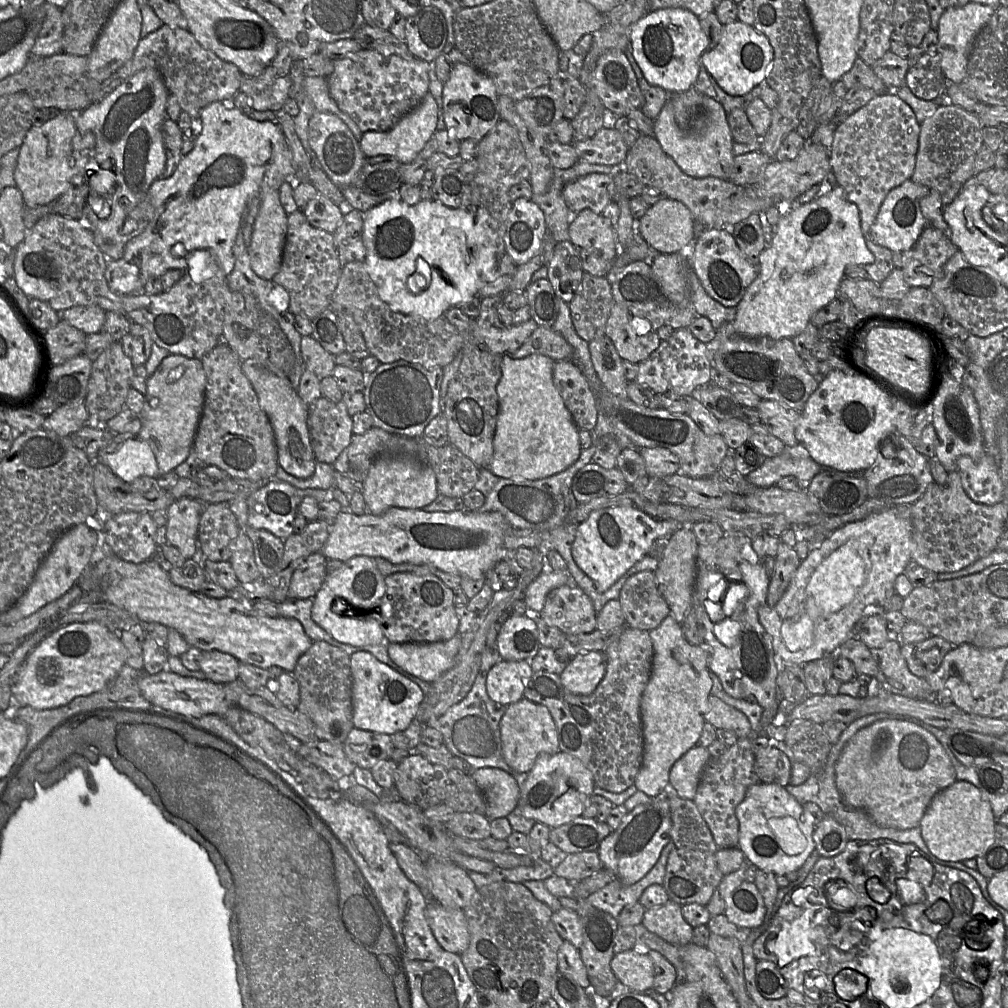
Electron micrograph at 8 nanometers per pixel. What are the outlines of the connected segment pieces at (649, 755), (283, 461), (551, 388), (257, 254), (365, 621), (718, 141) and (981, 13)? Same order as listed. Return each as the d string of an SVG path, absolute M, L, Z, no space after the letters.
M672 615L649 631L649 635L654 655L651 677L641 701L644 757L635 785L637 790L655 798L665 794L674 763L699 744L713 682L709 675L707 644L690 644L683 635L681 624Z
M252 359L243 361L242 371L250 381L259 404L272 425L277 446L278 465L297 478L311 477L315 472L317 461L307 425L308 405L298 395L287 377L270 372L260 361Z
M541 354L524 358L502 355L502 375L497 385L499 413L493 439L493 456L487 467L499 478L546 478L566 470L580 456L579 428L554 384L554 364L553 359Z
M279 188L260 193L261 206L248 250L253 271L263 279L272 280L281 266L288 215L280 203Z
M359 556L345 562L343 566L328 574L323 585L313 598L312 620L327 631L338 642L354 647L381 645L386 642L379 623L374 618L347 617L342 615L348 609L375 609L386 592L385 576L377 569L375 559Z
M706 95L688 129L679 127L676 121L674 103L678 97L672 97L654 120L653 137L663 151L670 156L679 168L695 178L716 177L728 180L734 163L734 139L728 124L728 114L723 106Z
M968 3L960 8L947 8L939 19L936 30L938 43L937 54L946 80L961 83L966 76L968 57L974 40L981 29L989 22L996 8L989 5Z

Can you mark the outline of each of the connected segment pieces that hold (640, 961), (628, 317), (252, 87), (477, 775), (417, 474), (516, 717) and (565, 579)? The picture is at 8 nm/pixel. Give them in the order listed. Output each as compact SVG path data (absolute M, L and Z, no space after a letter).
M632 949L613 956L611 969L618 980L618 987L639 993L653 990L654 966L648 952L649 949Z
M616 302L611 307L605 335L611 339L621 358L633 363L647 359L661 343L647 320L636 318L625 306Z
M269 65L254 76L243 76L240 91L249 100L250 106L257 111L282 110L289 98L291 79L287 76L277 76Z
M498 768L474 770L471 777L484 792L487 810L485 816L490 820L508 817L519 805L520 787L508 772Z
M383 455L372 463L360 486L368 512L382 514L391 508L423 509L439 495L433 470L412 456Z
M526 698L507 707L501 721L503 755L507 764L515 771L529 774L542 754L556 754L561 751L555 720L549 709Z
M543 571L526 589L524 599L527 610L536 616L544 607L547 595L555 588L564 585L575 585L569 571Z

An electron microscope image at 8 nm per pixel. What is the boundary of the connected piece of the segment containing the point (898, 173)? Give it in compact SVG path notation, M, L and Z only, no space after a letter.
M894 91L876 95L836 126L829 148L831 170L836 185L845 190L847 200L855 204L859 210L861 231L865 240L871 239L871 227L887 194L911 178L919 148L920 130L921 124L917 121L914 111Z

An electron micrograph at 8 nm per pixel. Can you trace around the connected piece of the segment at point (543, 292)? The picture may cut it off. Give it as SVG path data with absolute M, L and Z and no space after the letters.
M548 279L532 281L524 293L527 296L531 318L538 326L550 328L556 321L559 305L552 284Z

